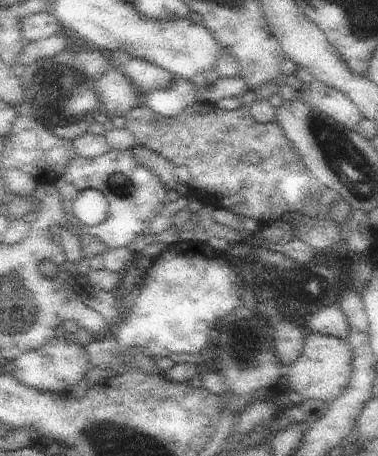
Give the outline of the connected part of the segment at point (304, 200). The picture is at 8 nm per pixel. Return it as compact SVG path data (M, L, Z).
M197 102L177 117L158 115L143 105L129 111L124 117L127 119L126 129L135 136L136 145L161 153L173 166L188 167L195 191L199 195L208 193L211 206L239 216L251 217L263 225L287 217L291 212L316 218L321 197L326 191L325 185L309 172L301 155L287 139L277 121L259 124L249 111L250 107L244 105L237 110L223 111L215 104Z

